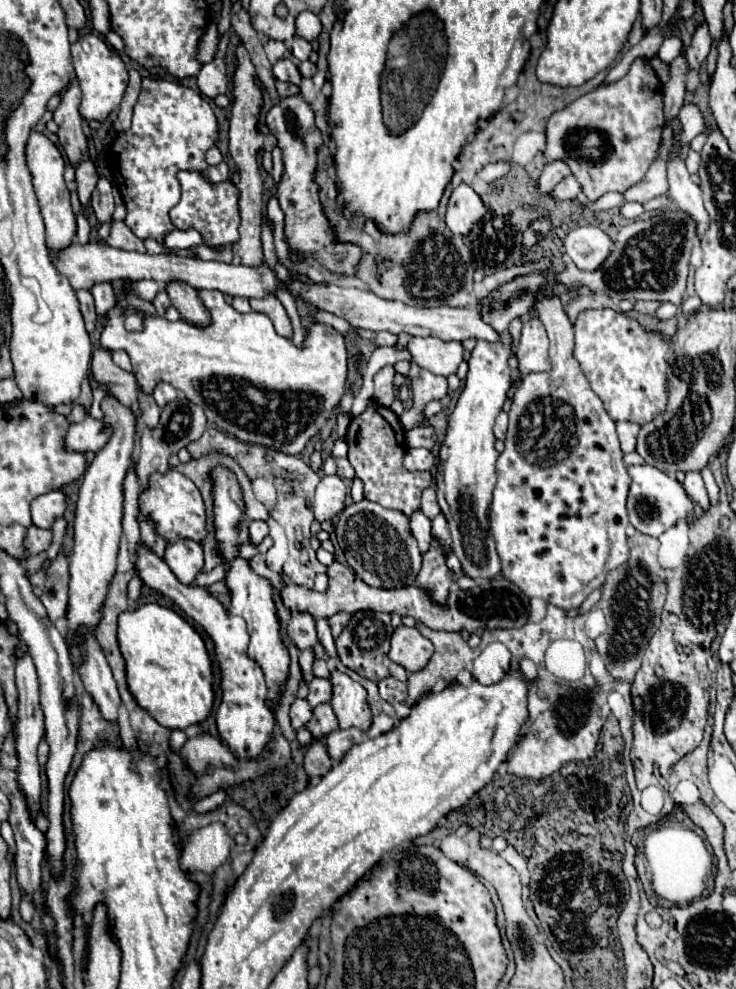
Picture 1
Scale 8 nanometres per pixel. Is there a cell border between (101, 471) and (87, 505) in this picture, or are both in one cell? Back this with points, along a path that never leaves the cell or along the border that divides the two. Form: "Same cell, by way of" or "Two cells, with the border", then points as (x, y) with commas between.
Same cell, by way of (86, 498)

